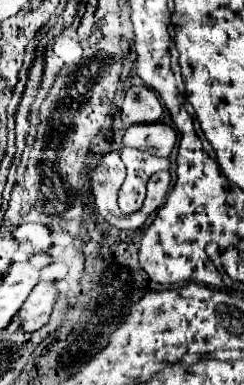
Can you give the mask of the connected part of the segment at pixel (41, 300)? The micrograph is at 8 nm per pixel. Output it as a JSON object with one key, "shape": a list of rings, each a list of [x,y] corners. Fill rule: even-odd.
{"shape":[[[40,280],[20,310],[22,328],[26,332],[40,330],[50,320],[58,296],[60,292],[52,280]]]}

